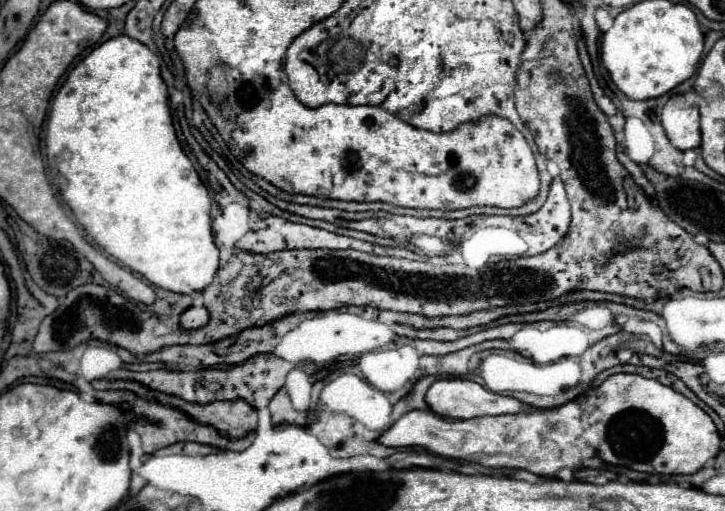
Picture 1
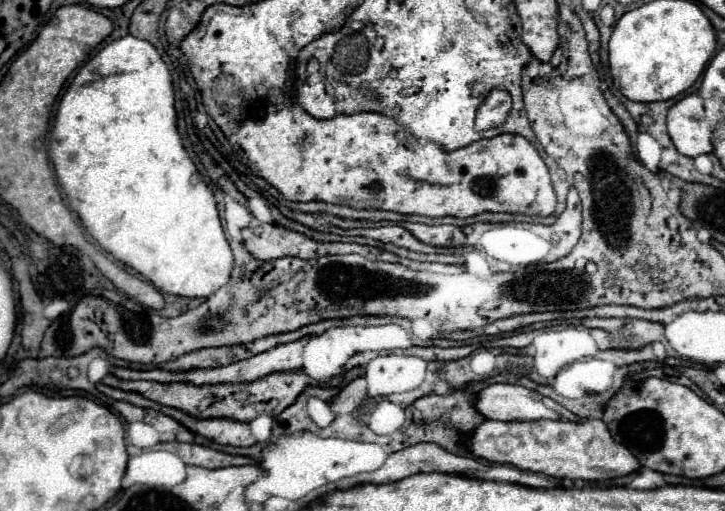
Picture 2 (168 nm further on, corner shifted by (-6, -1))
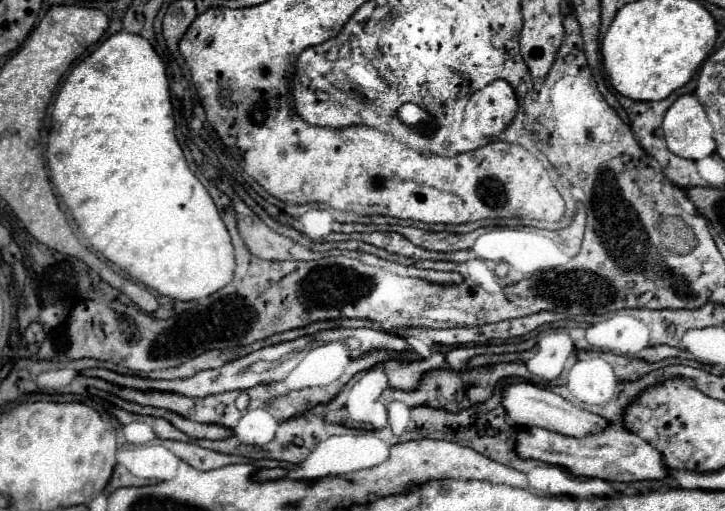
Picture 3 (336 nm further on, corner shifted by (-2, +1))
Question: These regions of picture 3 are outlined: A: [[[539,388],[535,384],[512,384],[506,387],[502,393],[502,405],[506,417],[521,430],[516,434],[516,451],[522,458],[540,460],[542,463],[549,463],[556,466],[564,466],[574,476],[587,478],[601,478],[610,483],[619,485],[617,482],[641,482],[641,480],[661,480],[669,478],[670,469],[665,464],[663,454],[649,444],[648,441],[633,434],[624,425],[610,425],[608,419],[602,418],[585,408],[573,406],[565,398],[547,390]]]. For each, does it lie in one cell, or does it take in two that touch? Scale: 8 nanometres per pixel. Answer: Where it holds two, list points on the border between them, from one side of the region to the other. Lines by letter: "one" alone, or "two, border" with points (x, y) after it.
A: two, border (610, 425), (602, 431), (582, 437), (572, 437), (538, 426), (521, 427)

